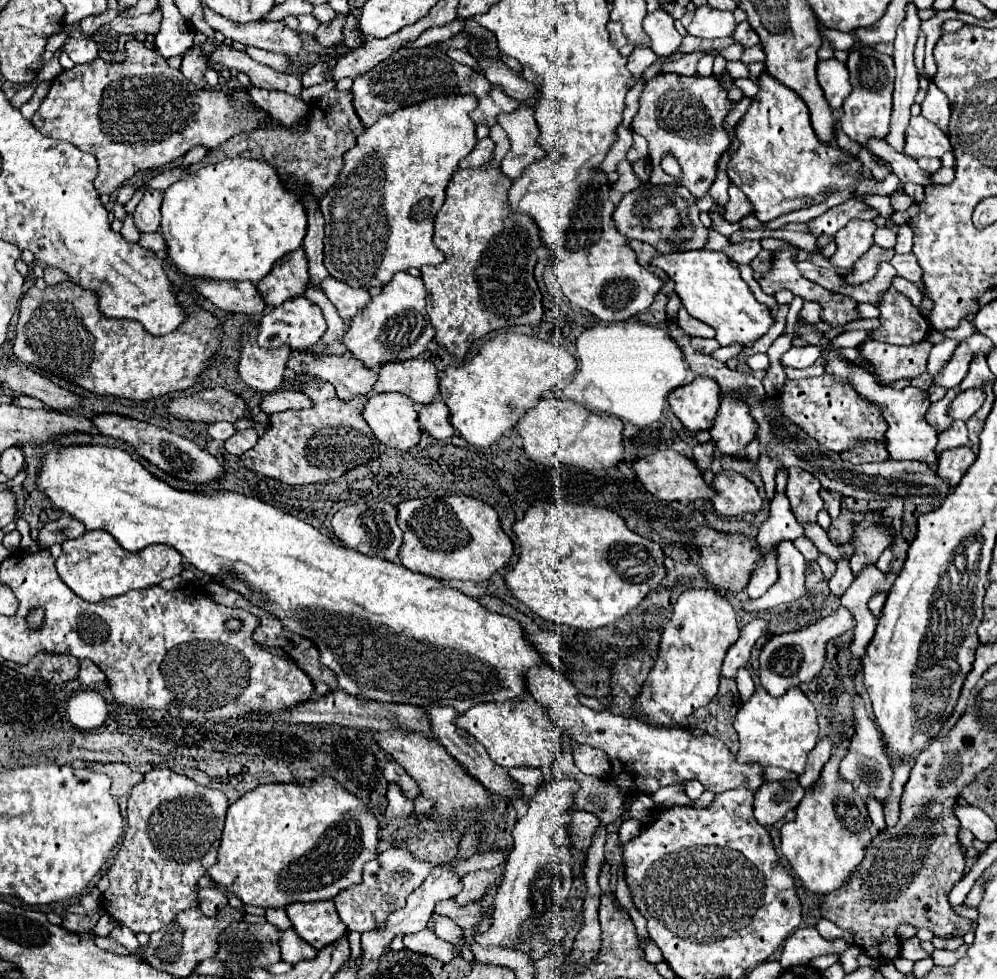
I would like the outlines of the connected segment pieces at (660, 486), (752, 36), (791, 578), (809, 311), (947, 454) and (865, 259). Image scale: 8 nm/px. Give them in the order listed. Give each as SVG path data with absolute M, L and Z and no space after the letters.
M662 450L662 452L654 452L650 456L644 456L644 458L636 458L632 462L632 468L634 468L638 480L642 482L642 486L646 488L646 492L650 492L652 496L656 496L660 500L666 500L666 502L696 500L696 498L710 500L710 484L706 484L702 474L694 468L692 460L688 460L686 456L682 456L674 450Z
M744 20L744 22L740 22L740 24L734 28L732 38L734 38L734 40L736 40L736 44L740 44L742 48L750 48L750 46L760 44L758 34L750 28L750 24L748 24L746 20Z
M782 540L778 544L778 558L780 558L780 568L778 568L780 578L778 578L778 582L758 600L740 602L740 610L762 612L770 606L800 600L806 594L806 588L804 588L806 560L804 560L804 556L796 550L796 546L790 540Z
M804 302L804 306L802 306L802 310L800 310L800 320L804 322L804 320L808 320L808 324L816 324L818 320L820 320L820 314L818 314L818 304L808 304L808 302Z
M958 446L958 448L948 448L940 454L938 460L938 476L944 480L950 480L950 486L958 486L970 464L976 460L976 454L972 452L970 446Z
M876 244L856 262L856 270L860 274L850 274L846 276L846 282L848 284L862 284L862 282L868 282L870 278L874 278L876 270L878 270L878 264L880 262L888 262L890 258L894 256L894 250L882 250L878 248Z

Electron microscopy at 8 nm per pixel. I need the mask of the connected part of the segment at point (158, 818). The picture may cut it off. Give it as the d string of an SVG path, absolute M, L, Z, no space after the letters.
M150 770L144 774L144 780L140 784L136 784L132 788L132 794L128 798L128 806L126 806L126 832L122 836L122 842L118 844L116 848L116 854L110 858L110 870L108 870L108 878L110 878L110 888L102 894L104 900L104 910L122 926L130 928L132 932L146 932L146 934L152 934L156 930L160 930L162 926L170 924L174 920L174 916L180 912L186 910L186 908L192 908L198 906L198 880L208 872L208 868L218 860L216 854L218 854L218 846L220 846L220 834L222 834L222 828L224 828L224 816L226 816L226 808L228 808L228 798L224 796L224 792L220 790L212 790L212 788L206 788L206 786L200 786L196 784L194 780L190 780L188 776L182 776L182 774L176 774L176 772L170 772L170 770Z

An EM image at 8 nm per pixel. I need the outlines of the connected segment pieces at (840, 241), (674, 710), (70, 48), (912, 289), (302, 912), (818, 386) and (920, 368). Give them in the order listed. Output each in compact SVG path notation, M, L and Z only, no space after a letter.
M850 220L836 234L838 250L830 258L832 264L850 268L872 246L874 230L876 230L876 224L872 220Z
M712 588L686 590L674 604L674 614L660 640L660 652L648 680L636 698L636 708L656 726L678 726L700 706L710 704L718 692L720 668L726 650L738 640L736 612L726 596Z
M70 38L66 44L64 44L64 50L68 52L70 60L74 64L90 64L94 62L98 56L100 56L100 48L96 42L92 40L76 40L76 38Z
M896 276L896 278L894 278L894 288L896 288L898 292L902 292L906 298L910 298L910 302L918 308L918 312L928 318L930 310L924 310L924 308L922 308L922 298L924 298L924 294L922 294L922 290L920 290L918 286L914 286L914 284L910 284L908 280L902 280L900 276Z
M332 900L306 904L294 902L288 904L284 910L298 936L316 950L332 944L346 934L346 926L342 924L342 920L338 920Z
M830 372L804 380L788 380L778 394L778 408L784 418L836 454L852 450L868 440L886 440L888 422L884 420L880 408L864 400L850 384L836 380Z
M867 340L858 346L860 360L854 360L852 364L858 364L858 366L860 366L860 362L866 360L866 362L874 368L876 382L882 384L882 386L890 386L890 384L896 382L896 380L912 380L912 378L924 374L924 372L926 372L926 360L928 360L928 354L930 354L932 347L933 344L928 340L910 346L896 346L874 340Z

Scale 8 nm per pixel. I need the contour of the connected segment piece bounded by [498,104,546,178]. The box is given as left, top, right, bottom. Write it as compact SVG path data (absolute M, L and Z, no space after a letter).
M520 108L512 114L500 116L498 124L508 132L510 138L510 152L502 160L502 172L510 178L518 178L524 168L528 168L532 162L542 160L546 152L538 144L538 124L534 120L534 112L530 108Z

